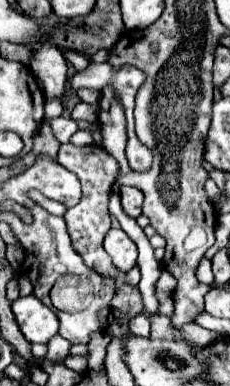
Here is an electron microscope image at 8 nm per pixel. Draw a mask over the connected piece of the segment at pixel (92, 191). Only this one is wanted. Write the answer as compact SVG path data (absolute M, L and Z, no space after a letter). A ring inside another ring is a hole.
M61 145L57 161L67 167L71 173L75 173L81 181L81 189L83 189L83 199L77 207L71 207L65 211L65 223L67 223L67 231L71 235L71 243L75 247L75 251L83 257L85 265L91 267L93 271L97 271L99 275L103 275L105 279L119 279L119 269L111 263L111 257L105 253L103 249L103 237L107 235L107 231L111 229L111 215L107 211L107 199L111 193L111 187L115 183L115 175L117 175L117 161L107 155L107 151L103 151L103 147L99 145L87 145L87 147L75 147L75 145Z

